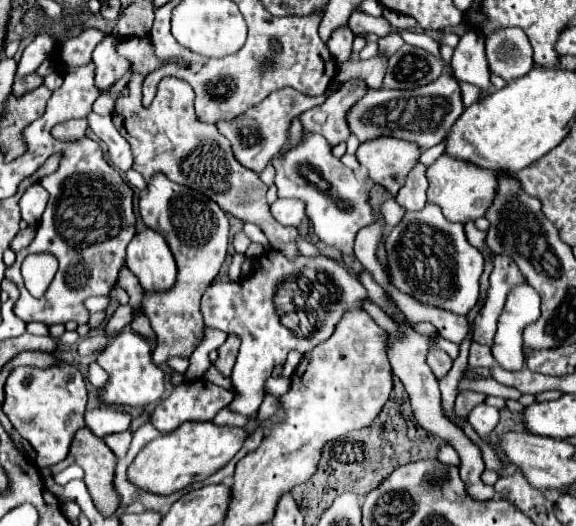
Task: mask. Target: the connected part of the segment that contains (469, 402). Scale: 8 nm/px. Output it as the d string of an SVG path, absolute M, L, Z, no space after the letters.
M461 391L461 393L457 393L457 399L455 399L455 413L457 413L459 417L467 417L467 413L469 413L475 405L483 403L483 399L485 399L483 393Z

